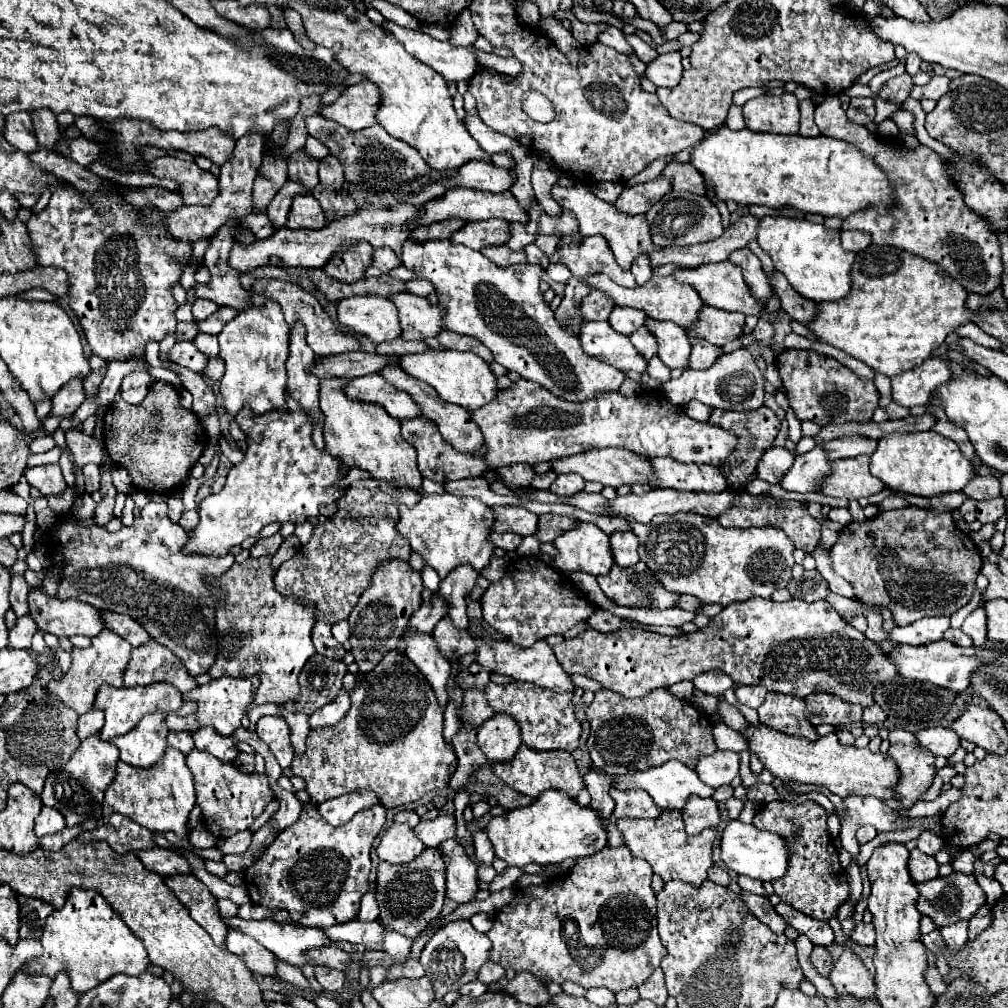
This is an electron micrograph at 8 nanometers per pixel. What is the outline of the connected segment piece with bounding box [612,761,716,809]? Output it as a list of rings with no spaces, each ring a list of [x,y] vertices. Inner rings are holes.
[[[668,761],[668,763],[664,763],[660,767],[654,767],[654,769],[648,769],[648,771],[638,771],[638,773],[632,773],[632,775],[612,777],[612,785],[618,787],[618,789],[644,789],[654,799],[654,803],[660,805],[660,809],[684,809],[686,801],[692,795],[712,797],[714,791],[716,791],[714,787],[700,781],[700,777],[694,769],[688,769],[680,761]]]

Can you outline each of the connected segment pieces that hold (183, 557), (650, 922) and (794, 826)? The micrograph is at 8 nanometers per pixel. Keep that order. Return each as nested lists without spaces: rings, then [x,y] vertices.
[[[150,501],[142,509],[142,515],[134,519],[132,527],[122,527],[116,533],[108,533],[98,525],[90,529],[66,525],[66,521],[60,519],[60,525],[56,525],[50,537],[52,555],[58,551],[58,537],[66,537],[60,547],[64,561],[58,597],[74,597],[96,609],[132,617],[152,639],[168,647],[184,663],[186,671],[196,677],[208,671],[218,651],[214,609],[222,599],[222,591],[206,589],[204,575],[222,575],[232,567],[234,555],[208,557],[184,553],[186,531],[178,523],[172,523],[166,511],[168,505],[164,501]]]
[[[606,847],[594,857],[582,857],[564,881],[518,889],[514,901],[496,913],[494,927],[486,933],[492,941],[490,959],[504,967],[510,965],[516,973],[532,971],[540,981],[572,981],[584,989],[608,987],[614,993],[640,987],[666,955],[656,929],[656,895],[650,881],[648,861],[634,857],[626,847]]]
[[[772,801],[758,809],[754,817],[754,827],[782,835],[792,851],[786,877],[780,877],[772,883],[776,895],[808,917],[822,921],[830,921],[832,917],[836,917],[838,907],[850,897],[850,885],[848,873],[838,861],[838,851],[826,829],[826,809],[814,801],[806,801],[802,805]]]

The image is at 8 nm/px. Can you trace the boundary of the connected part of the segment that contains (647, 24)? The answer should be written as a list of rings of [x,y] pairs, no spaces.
[[[636,16],[632,19],[622,19],[622,21],[624,22],[624,24],[631,24],[635,28],[649,33],[656,45],[660,46],[664,43],[662,33],[659,27],[651,21],[642,19],[639,16]]]

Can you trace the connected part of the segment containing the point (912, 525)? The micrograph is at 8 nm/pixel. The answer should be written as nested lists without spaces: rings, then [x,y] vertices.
[[[920,507],[880,511],[876,517],[864,523],[852,521],[842,529],[830,557],[834,571],[852,583],[856,599],[866,605],[890,609],[896,625],[910,625],[924,617],[952,615],[972,599],[976,591],[976,575],[982,569],[982,555],[976,543],[962,529],[958,529],[952,515],[924,511]]]

